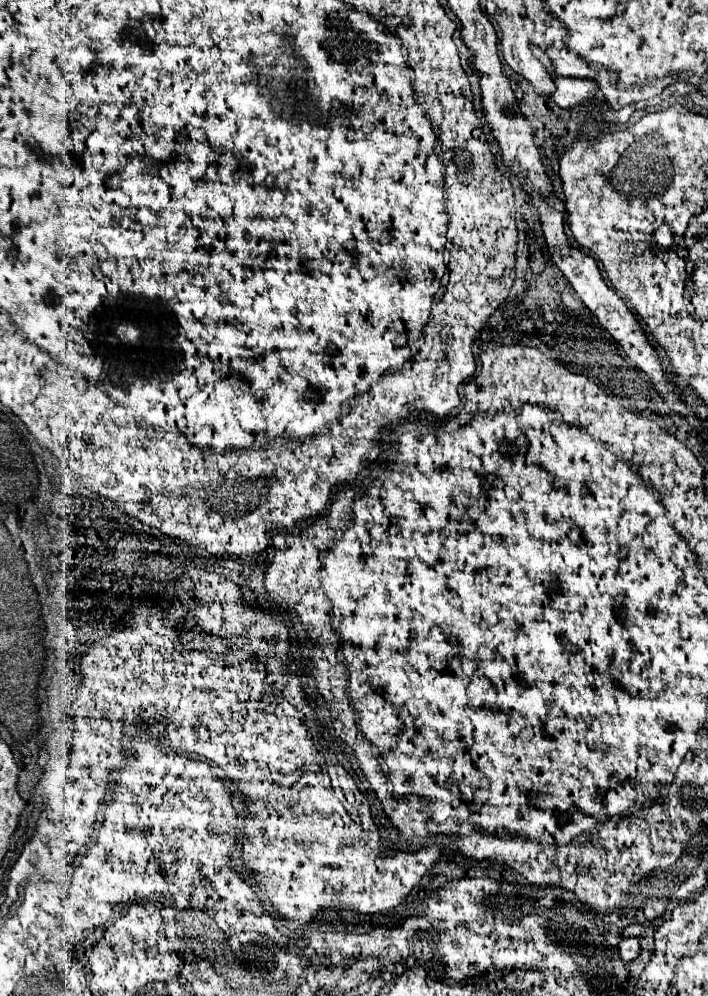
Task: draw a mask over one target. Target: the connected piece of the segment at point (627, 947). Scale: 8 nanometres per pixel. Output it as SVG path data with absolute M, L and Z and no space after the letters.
M623 938L617 948L619 948L619 958L621 958L623 962L635 960L635 958L639 956L639 952L641 952L641 948L639 948L639 938Z

